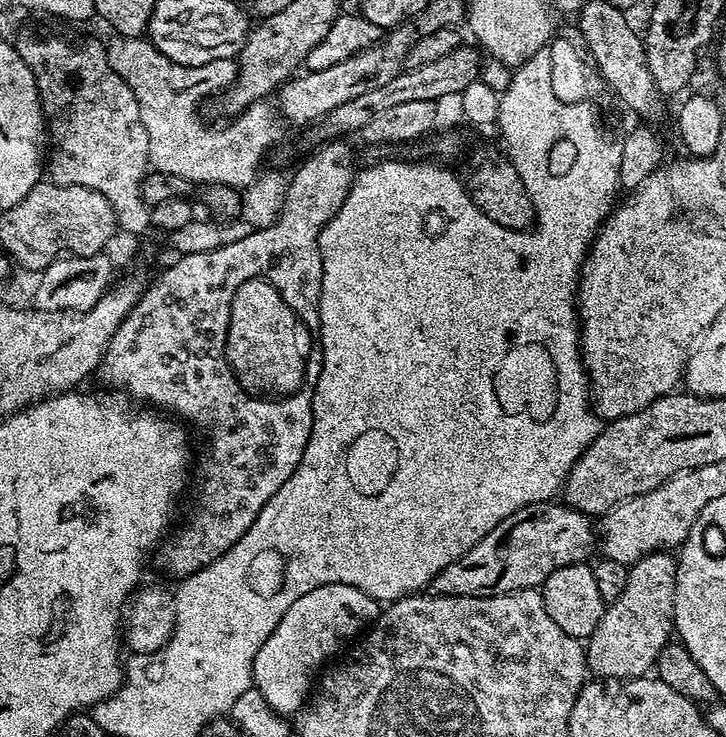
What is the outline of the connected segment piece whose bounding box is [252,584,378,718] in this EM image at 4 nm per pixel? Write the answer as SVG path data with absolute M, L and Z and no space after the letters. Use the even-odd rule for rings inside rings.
M327 584L310 590L310 594L302 594L302 598L282 614L282 622L278 622L274 634L262 642L252 667L254 687L281 716L288 718L291 712L299 713L313 691L318 673L337 655L340 632L351 638L359 637L377 615L376 599L354 586Z

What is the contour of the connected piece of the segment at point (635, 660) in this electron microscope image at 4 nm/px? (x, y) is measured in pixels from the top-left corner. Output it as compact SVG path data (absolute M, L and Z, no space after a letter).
M661 550L643 556L628 569L626 578L626 590L622 590L622 598L607 605L604 617L598 622L592 636L586 640L586 655L588 666L597 677L604 680L634 680L653 671L660 651L673 639L674 617L674 594L676 593L676 562L677 557L671 551Z

